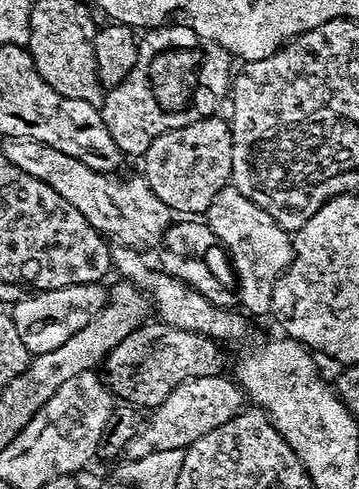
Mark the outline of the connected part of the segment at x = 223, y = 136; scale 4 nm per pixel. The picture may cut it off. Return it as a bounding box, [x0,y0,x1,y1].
[140,115,232,214]

